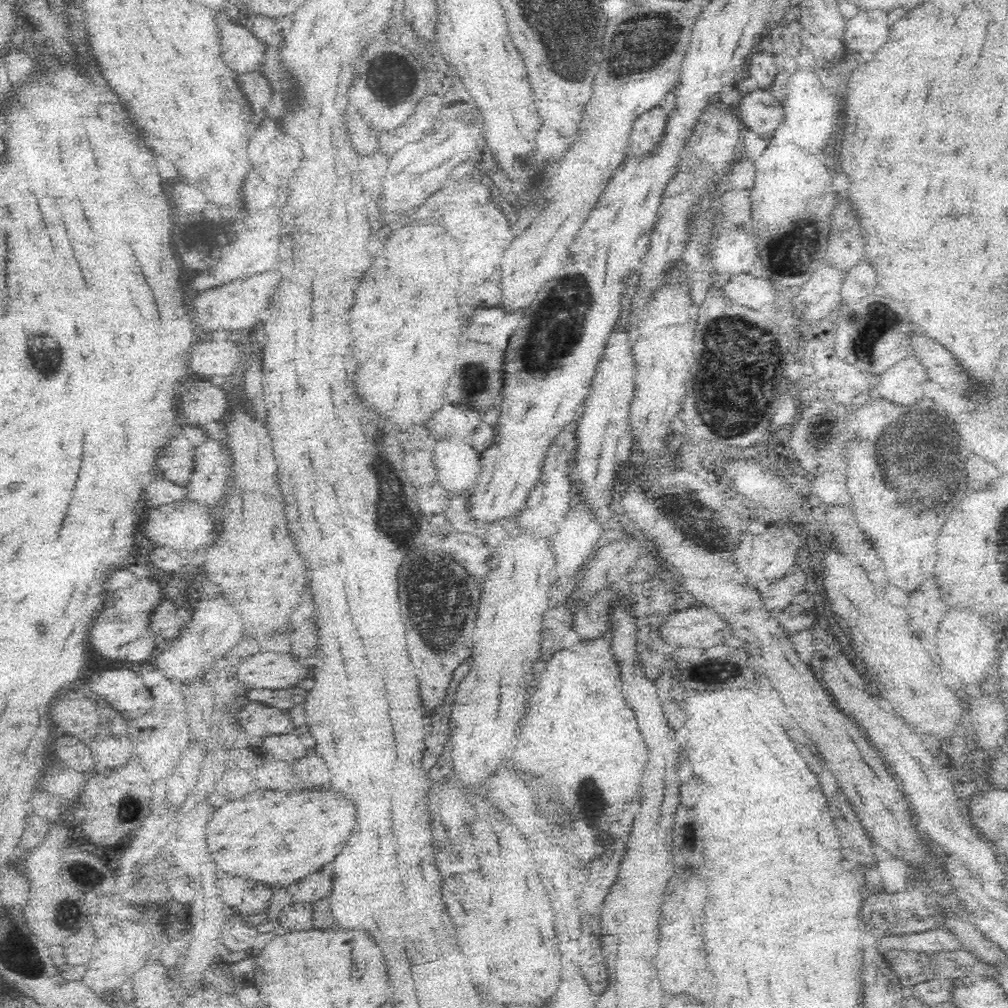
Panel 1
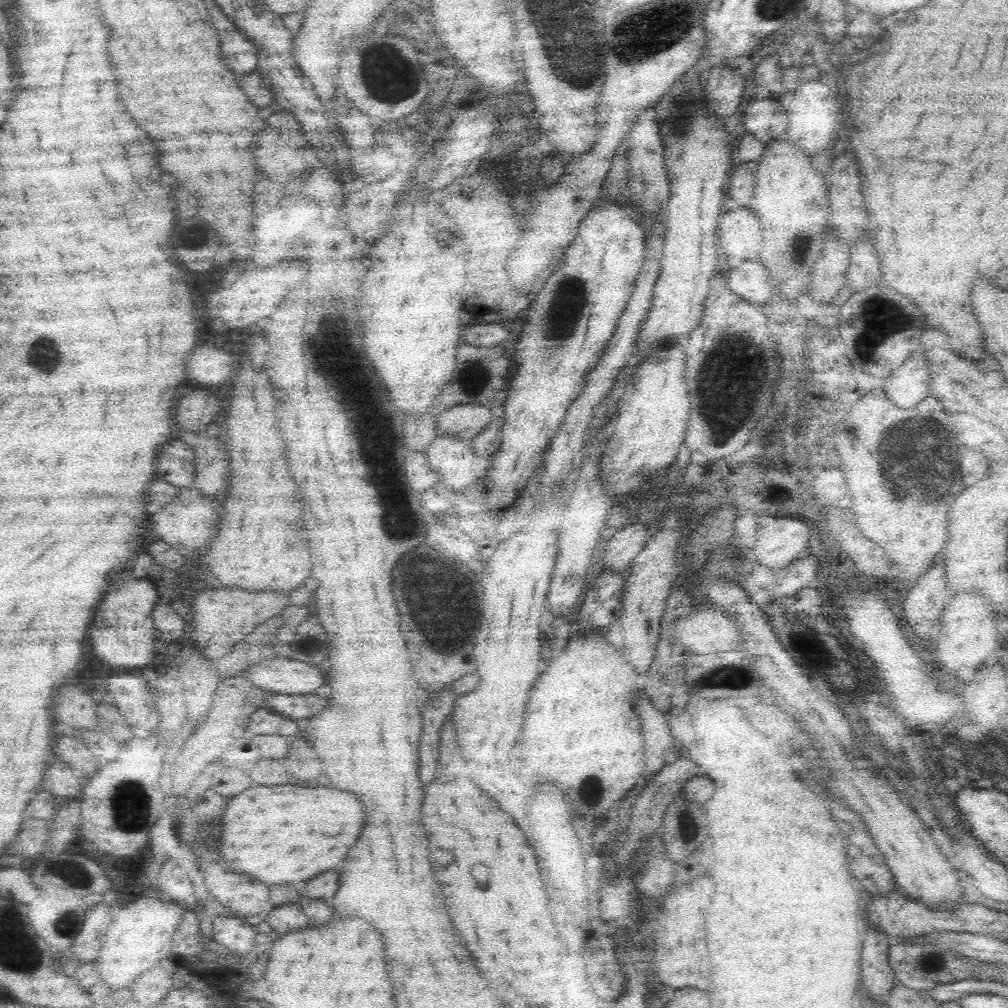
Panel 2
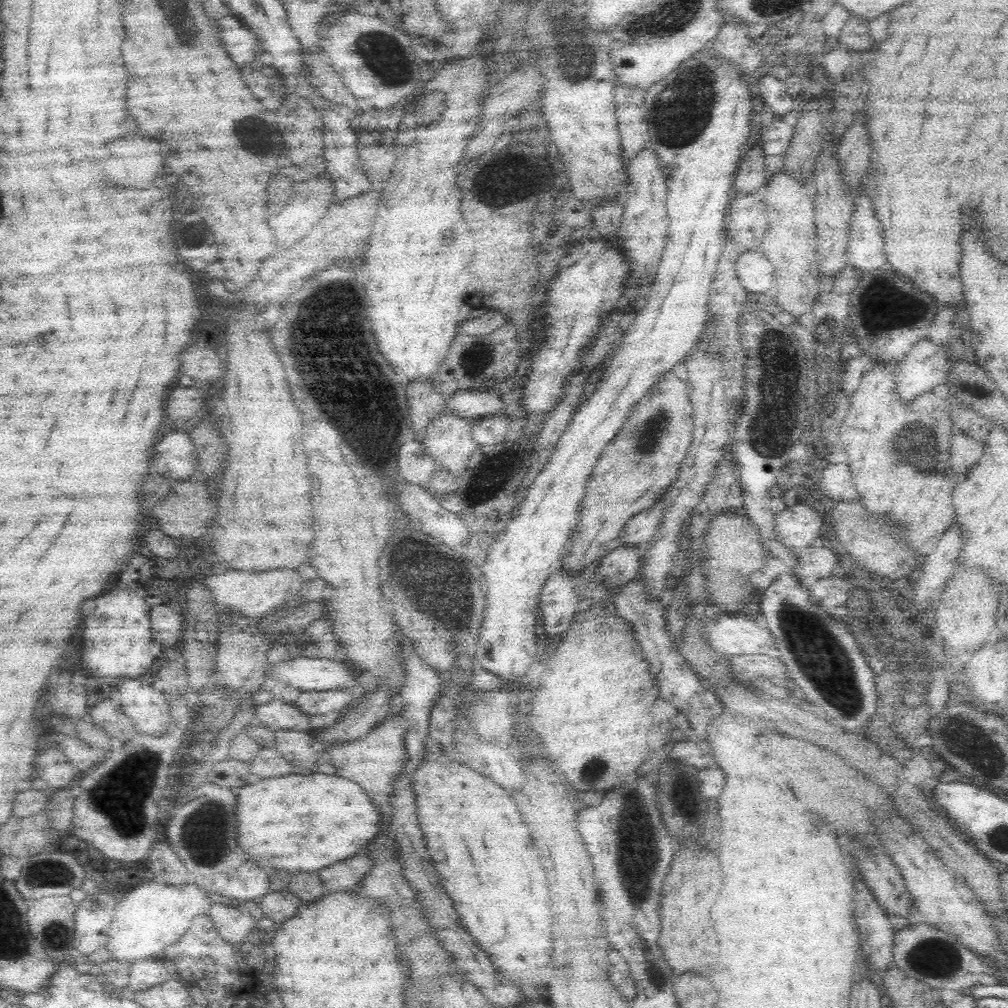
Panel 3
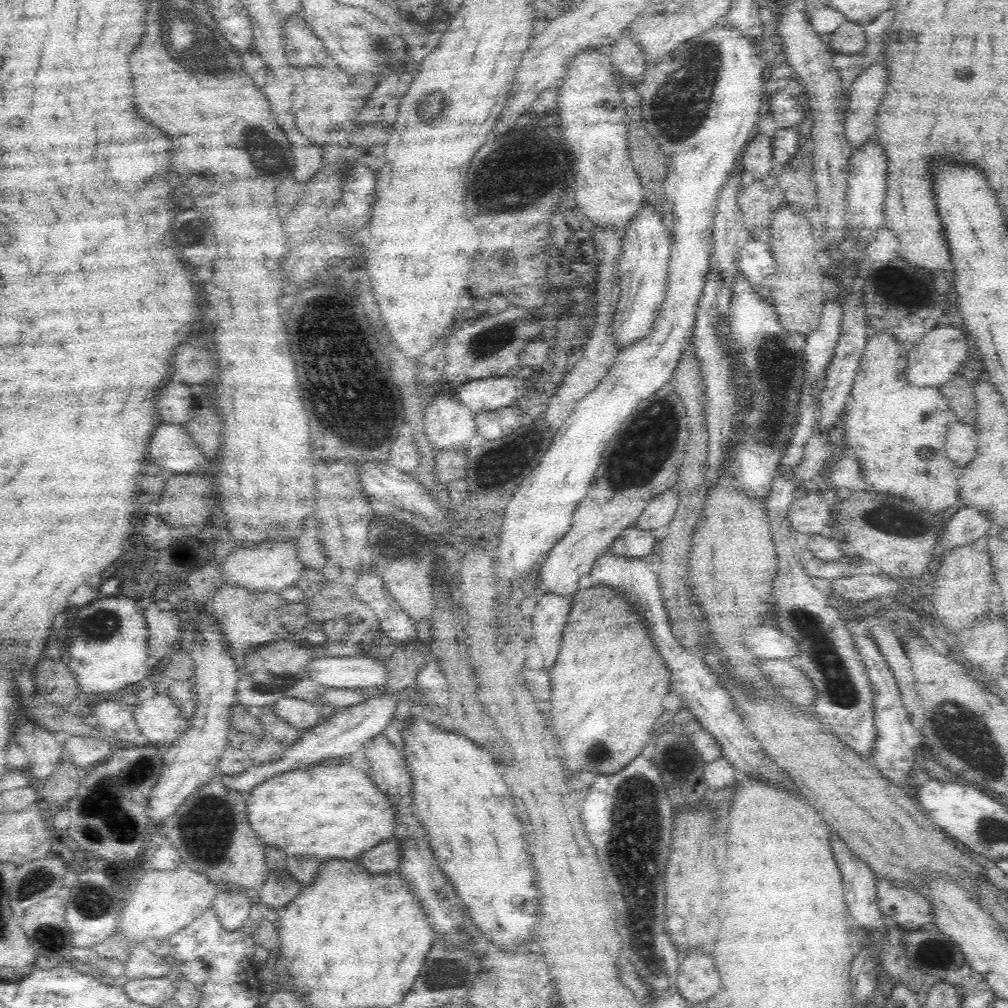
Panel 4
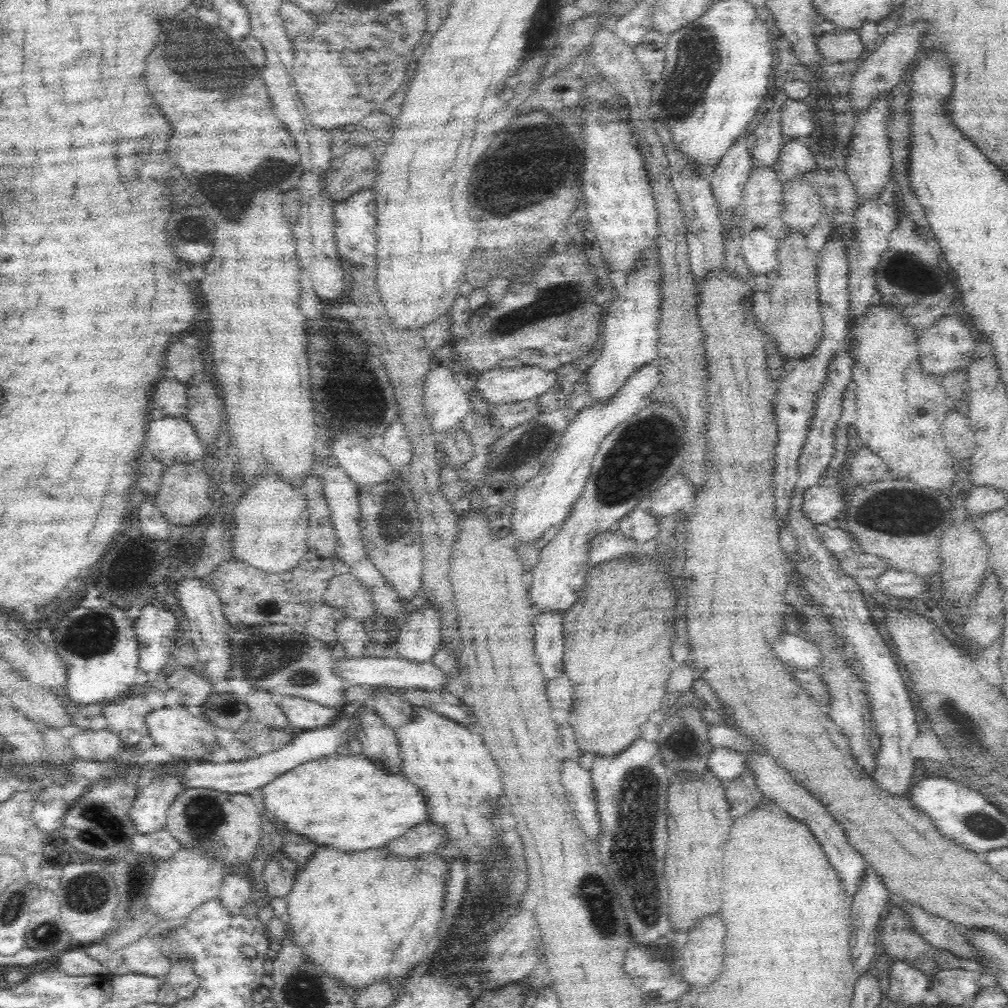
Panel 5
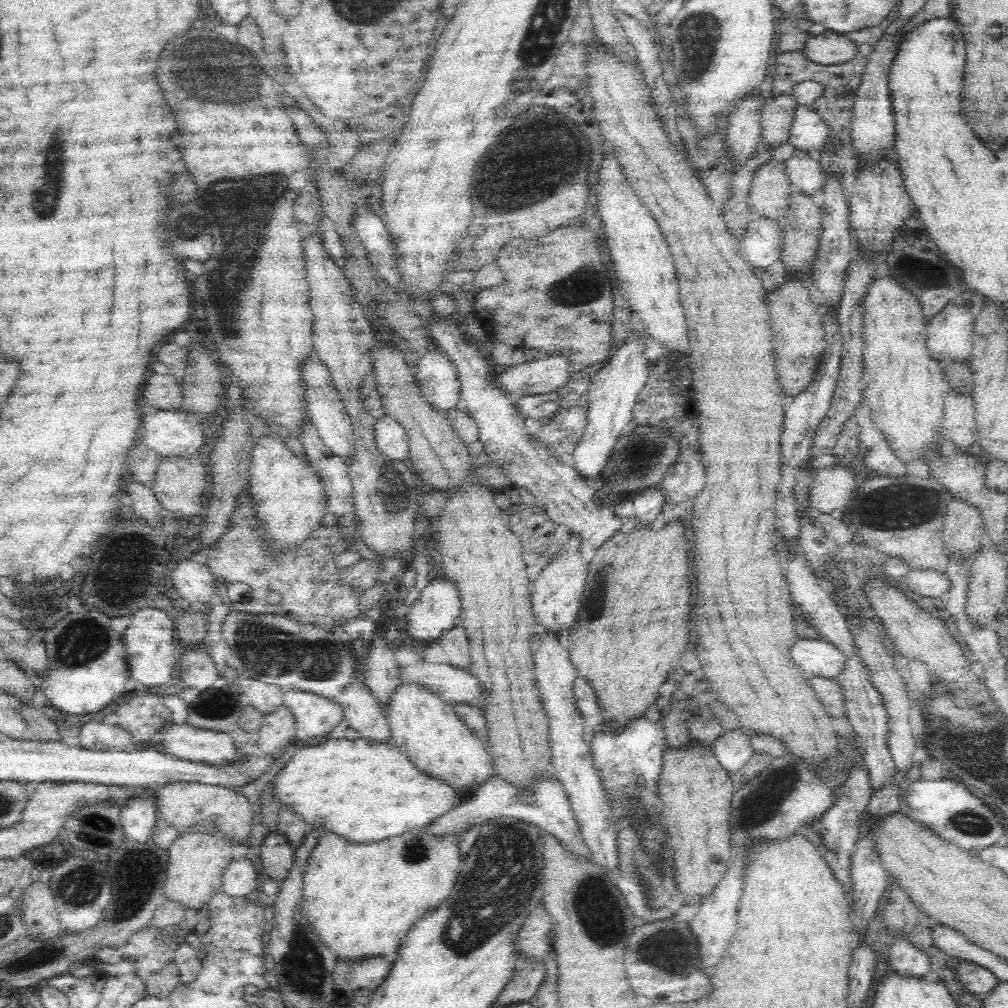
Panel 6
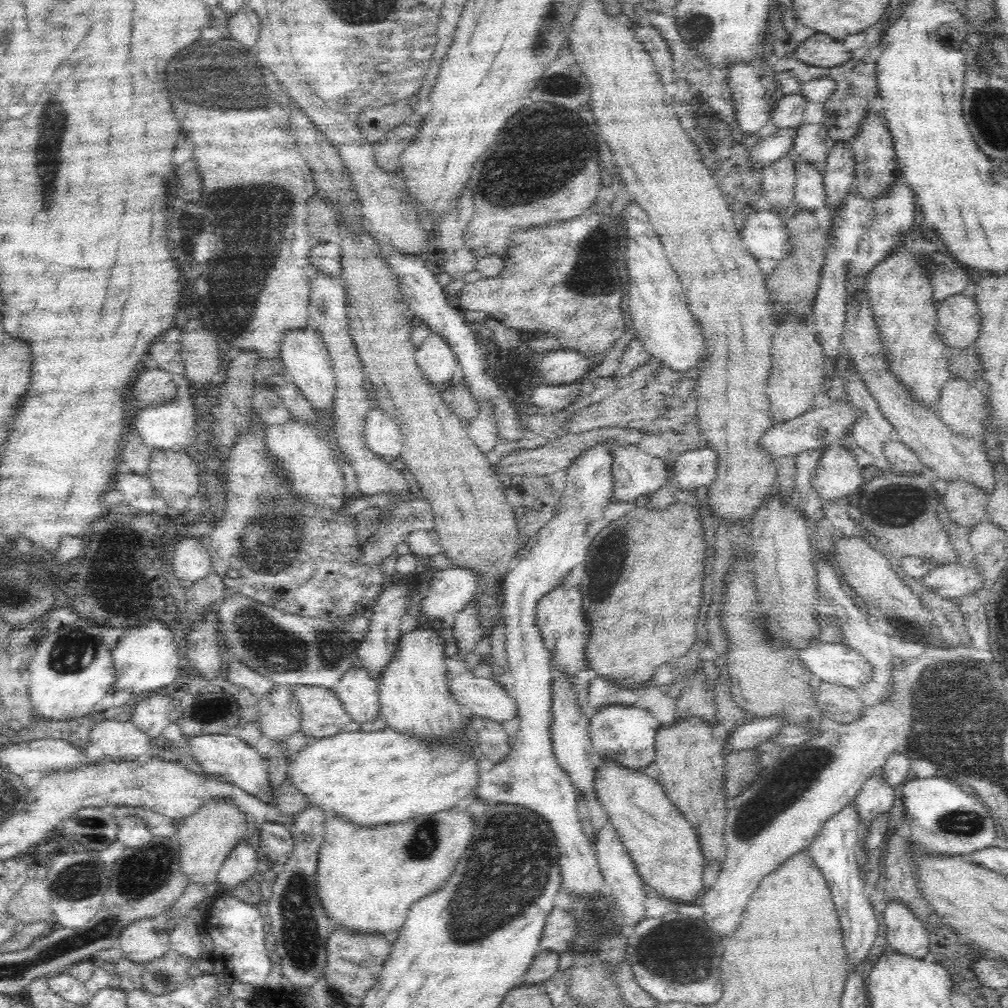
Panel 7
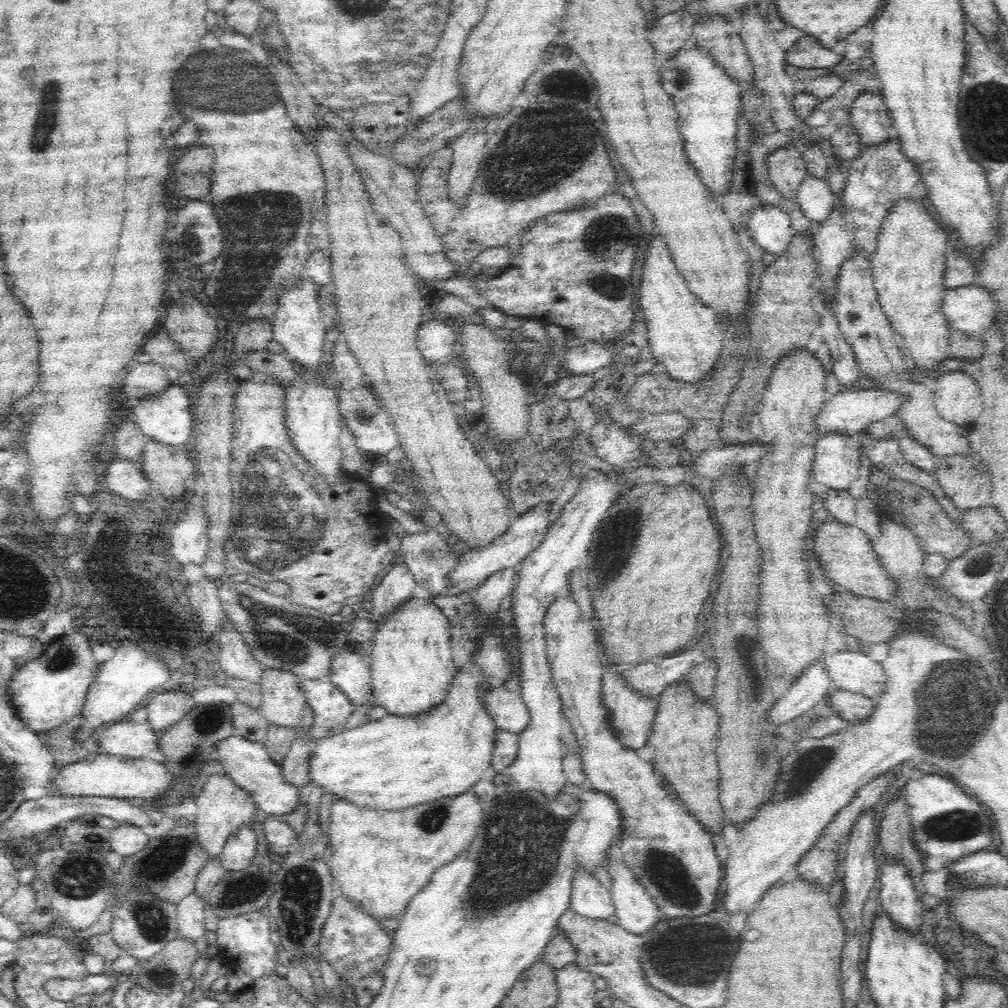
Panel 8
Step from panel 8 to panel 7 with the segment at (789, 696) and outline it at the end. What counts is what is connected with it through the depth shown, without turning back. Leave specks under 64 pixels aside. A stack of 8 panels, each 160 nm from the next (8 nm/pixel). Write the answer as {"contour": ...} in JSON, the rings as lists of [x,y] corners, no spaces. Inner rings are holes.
{"contour":[[[780,717],[746,721],[731,730],[725,739],[724,750],[728,749],[730,753],[751,751],[762,742],[769,740],[770,736],[774,736],[782,727]]]}

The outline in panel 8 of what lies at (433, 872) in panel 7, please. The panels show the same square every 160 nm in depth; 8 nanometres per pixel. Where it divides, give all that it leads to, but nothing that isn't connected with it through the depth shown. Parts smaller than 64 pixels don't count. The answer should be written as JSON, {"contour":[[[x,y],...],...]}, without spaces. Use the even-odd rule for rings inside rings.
{"contour":[[[472,790],[456,798],[436,800],[400,812],[360,810],[344,800],[335,800],[328,818],[325,861],[337,894],[346,897],[354,907],[374,919],[400,920],[408,903],[431,881],[434,872],[450,864],[476,838],[482,820],[482,805]]]}

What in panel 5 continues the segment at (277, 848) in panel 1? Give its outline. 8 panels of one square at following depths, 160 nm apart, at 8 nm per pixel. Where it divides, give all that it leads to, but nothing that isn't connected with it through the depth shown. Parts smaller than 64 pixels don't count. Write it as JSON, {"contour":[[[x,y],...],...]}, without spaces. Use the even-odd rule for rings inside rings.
{"contour":[[[336,753],[319,758],[318,760],[305,762],[304,764],[301,764],[300,766],[281,774],[279,777],[276,777],[272,782],[270,782],[270,784],[265,784],[255,796],[261,804],[261,815],[266,816],[268,821],[274,824],[279,831],[290,831],[290,833],[300,835],[304,837],[304,839],[312,840],[312,843],[316,845],[316,850],[318,850],[320,847],[330,847],[345,853],[353,853],[369,851],[372,849],[382,849],[384,844],[388,844],[388,842],[398,838],[398,836],[402,836],[404,832],[410,830],[410,828],[413,826],[426,822],[426,816],[428,816],[424,796],[422,796],[422,794],[420,794],[416,788],[412,788],[412,784],[410,784],[408,779],[404,777],[403,772],[394,773],[394,771],[380,767],[380,765],[376,765],[376,763],[372,763],[371,760],[366,759],[362,753],[355,755],[344,755],[343,757]]]}

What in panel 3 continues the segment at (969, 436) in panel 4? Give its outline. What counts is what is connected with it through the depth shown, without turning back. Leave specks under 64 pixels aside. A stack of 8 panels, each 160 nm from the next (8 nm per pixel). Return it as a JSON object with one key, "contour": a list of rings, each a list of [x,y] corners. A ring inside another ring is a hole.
{"contour":[[[958,432],[951,436],[952,446],[949,450],[951,467],[955,469],[960,478],[967,474],[980,462],[984,454],[984,444],[978,442],[978,436],[970,438]]]}

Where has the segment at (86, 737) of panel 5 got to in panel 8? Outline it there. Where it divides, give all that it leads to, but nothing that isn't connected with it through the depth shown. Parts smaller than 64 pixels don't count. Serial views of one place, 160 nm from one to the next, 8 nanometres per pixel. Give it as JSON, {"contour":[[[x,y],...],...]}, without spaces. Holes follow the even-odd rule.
{"contour":[[[146,720],[115,722],[104,727],[100,734],[98,753],[123,758],[150,758],[159,748],[160,735],[152,730]]]}

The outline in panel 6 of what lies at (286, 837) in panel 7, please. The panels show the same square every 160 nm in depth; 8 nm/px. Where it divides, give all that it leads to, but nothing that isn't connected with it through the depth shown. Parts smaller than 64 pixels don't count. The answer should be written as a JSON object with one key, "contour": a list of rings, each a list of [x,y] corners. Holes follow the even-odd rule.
{"contour":[[[280,831],[268,833],[259,850],[263,873],[280,886],[293,867],[295,850]]]}

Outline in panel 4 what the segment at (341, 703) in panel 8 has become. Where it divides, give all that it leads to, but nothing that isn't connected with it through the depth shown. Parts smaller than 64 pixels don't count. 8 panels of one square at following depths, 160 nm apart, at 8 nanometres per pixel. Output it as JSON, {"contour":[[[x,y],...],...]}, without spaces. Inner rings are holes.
{"contour":[[[292,697],[280,698],[272,704],[272,713],[278,719],[290,724],[299,731],[307,731],[321,722],[320,708],[311,702]]]}

